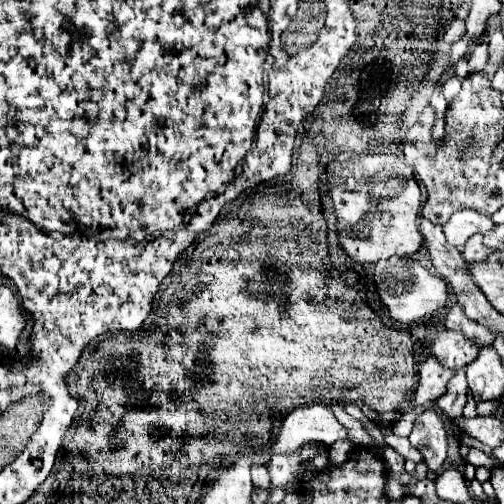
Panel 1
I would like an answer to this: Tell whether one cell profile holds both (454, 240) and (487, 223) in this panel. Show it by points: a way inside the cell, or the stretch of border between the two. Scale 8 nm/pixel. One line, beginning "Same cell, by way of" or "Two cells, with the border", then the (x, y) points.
Same cell, by way of (464, 218)

